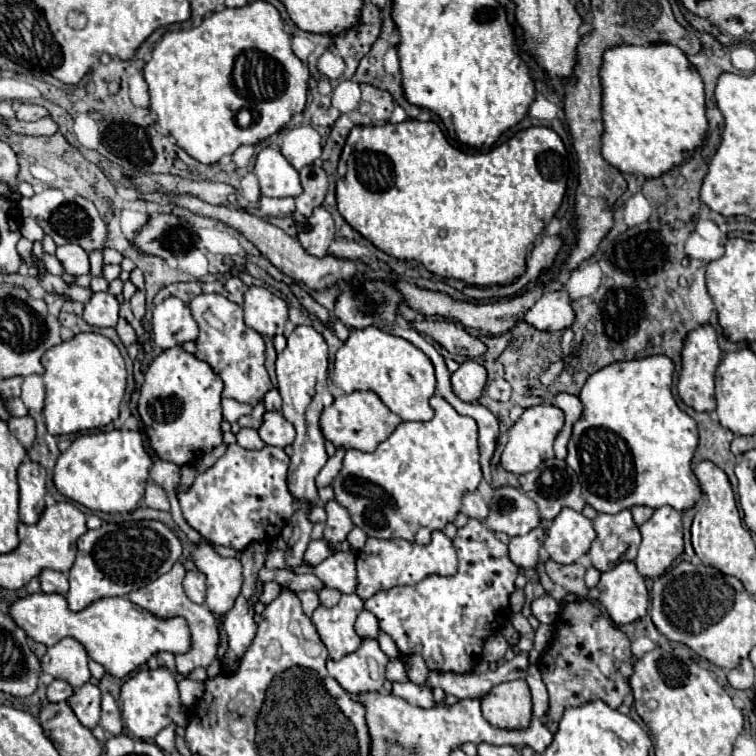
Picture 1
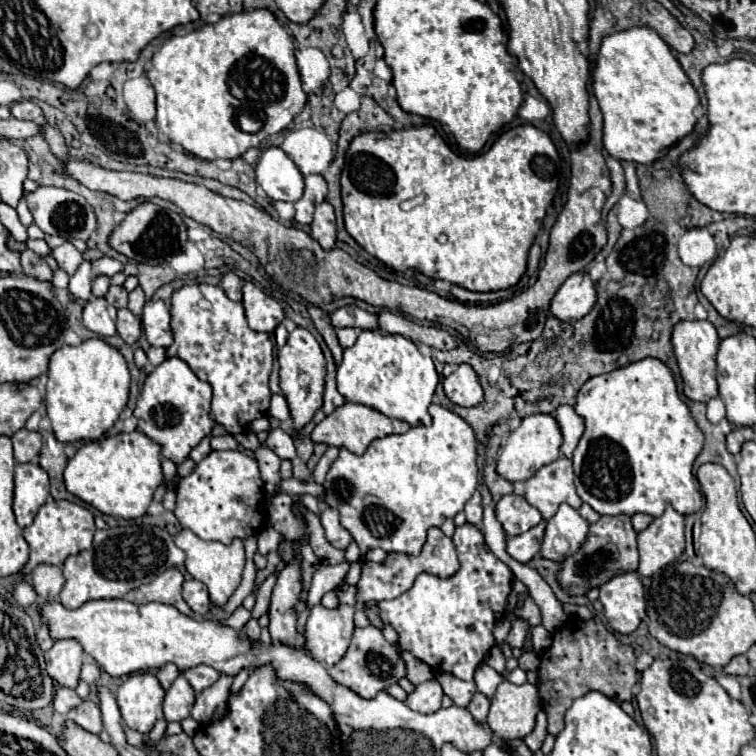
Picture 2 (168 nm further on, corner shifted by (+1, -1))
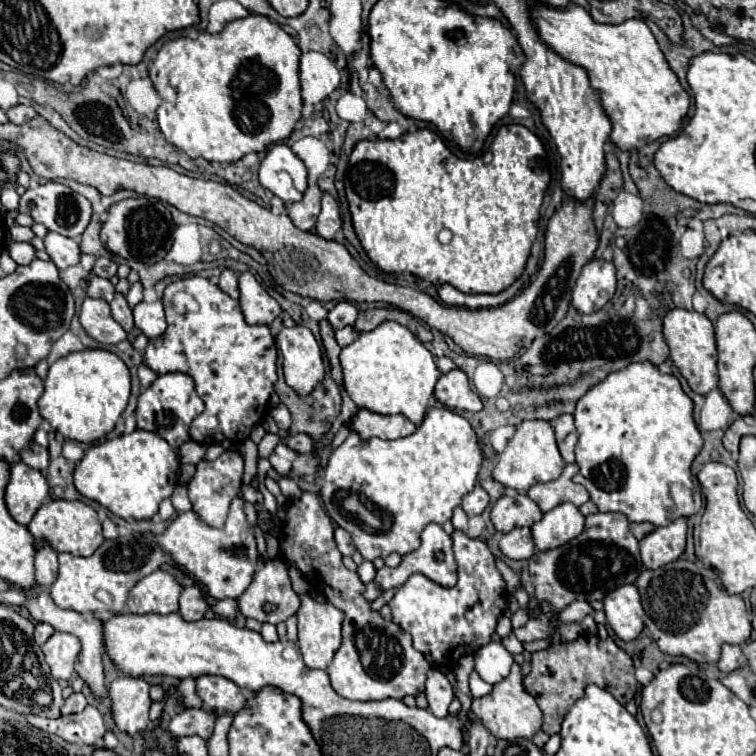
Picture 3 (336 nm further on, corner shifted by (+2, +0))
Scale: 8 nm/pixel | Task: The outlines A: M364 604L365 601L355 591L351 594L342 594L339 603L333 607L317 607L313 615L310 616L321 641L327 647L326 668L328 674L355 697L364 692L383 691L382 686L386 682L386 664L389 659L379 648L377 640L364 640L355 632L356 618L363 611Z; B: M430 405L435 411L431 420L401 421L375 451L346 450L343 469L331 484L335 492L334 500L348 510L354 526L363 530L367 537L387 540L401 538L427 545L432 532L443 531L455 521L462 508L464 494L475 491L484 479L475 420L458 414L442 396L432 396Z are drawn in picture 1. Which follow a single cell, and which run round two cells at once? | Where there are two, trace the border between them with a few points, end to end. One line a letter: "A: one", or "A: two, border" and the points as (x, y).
A: two, border (362, 639), (356, 649), (338, 659), (328, 659)
B: one

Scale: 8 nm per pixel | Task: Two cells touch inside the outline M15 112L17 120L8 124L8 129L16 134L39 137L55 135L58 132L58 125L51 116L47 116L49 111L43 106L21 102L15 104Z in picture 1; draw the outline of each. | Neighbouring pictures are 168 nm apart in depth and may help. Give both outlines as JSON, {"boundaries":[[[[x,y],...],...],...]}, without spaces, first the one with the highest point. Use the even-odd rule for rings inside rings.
{"boundaries":[[[[21,102],[21,104],[15,104],[15,112],[17,112],[17,120],[25,122],[34,122],[49,114],[49,111],[40,105],[29,104],[29,102]]],[[[44,116],[34,122],[16,120],[14,123],[8,124],[8,129],[16,134],[39,137],[55,135],[58,132],[58,125],[51,116]]]]}

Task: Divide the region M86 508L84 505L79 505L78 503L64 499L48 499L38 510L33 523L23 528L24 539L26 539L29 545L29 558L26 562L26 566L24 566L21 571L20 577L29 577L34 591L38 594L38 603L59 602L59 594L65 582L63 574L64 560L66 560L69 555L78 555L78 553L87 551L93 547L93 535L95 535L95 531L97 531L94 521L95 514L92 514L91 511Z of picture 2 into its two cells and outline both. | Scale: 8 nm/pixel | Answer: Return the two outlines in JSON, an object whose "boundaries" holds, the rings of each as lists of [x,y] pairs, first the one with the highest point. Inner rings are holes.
{"boundaries":[[[[48,499],[38,510],[30,526],[23,528],[23,536],[29,545],[29,558],[21,571],[20,577],[28,578],[40,564],[63,566],[69,555],[78,555],[93,547],[93,535],[97,531],[95,514],[84,505],[60,499]]],[[[40,564],[31,572],[29,580],[38,594],[38,603],[59,602],[65,582],[63,566]]]]}

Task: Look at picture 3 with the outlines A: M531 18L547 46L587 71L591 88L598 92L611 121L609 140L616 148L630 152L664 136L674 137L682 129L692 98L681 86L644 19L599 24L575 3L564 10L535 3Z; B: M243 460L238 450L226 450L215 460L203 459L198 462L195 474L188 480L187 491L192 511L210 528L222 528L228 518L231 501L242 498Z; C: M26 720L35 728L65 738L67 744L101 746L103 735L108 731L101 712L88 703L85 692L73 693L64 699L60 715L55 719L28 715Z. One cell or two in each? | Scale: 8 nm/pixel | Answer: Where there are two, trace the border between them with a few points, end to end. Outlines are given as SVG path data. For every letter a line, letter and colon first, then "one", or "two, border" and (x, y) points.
A: one
B: one
C: two, border (89, 704), (80, 712), (60, 715)

